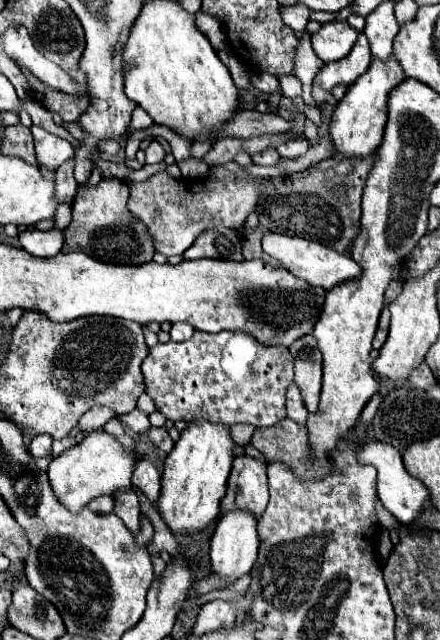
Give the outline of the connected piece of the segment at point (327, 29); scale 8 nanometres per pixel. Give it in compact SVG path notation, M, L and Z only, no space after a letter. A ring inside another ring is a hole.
M328 22L322 24L316 34L312 34L312 46L320 60L334 62L350 54L356 38L358 32L350 28L348 22Z

